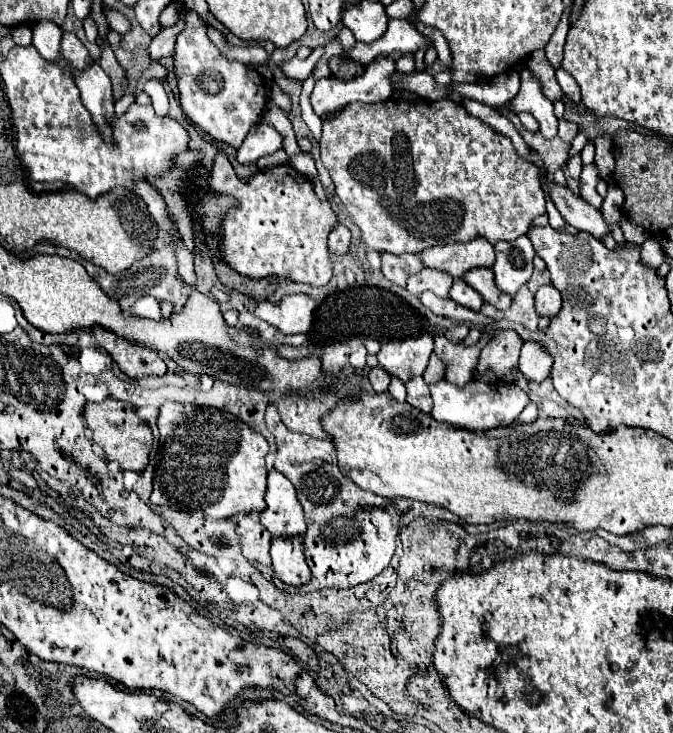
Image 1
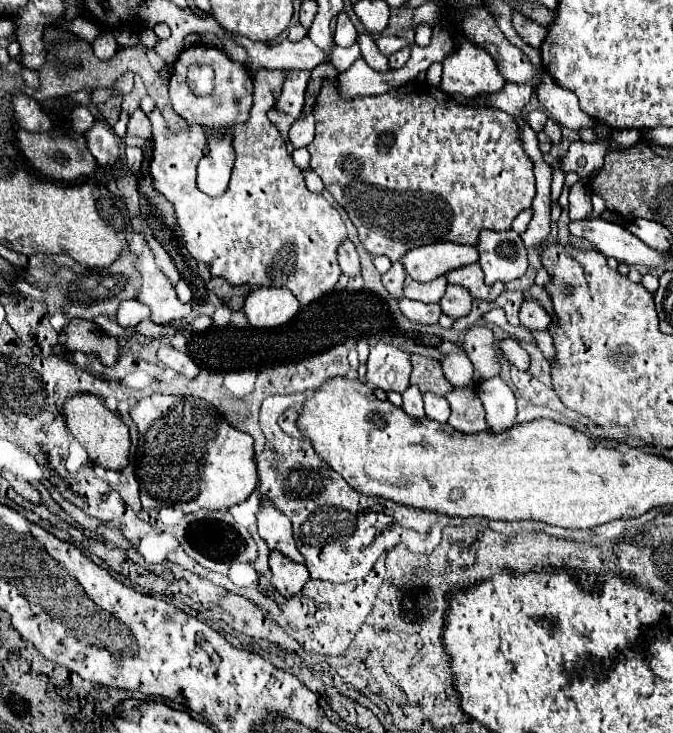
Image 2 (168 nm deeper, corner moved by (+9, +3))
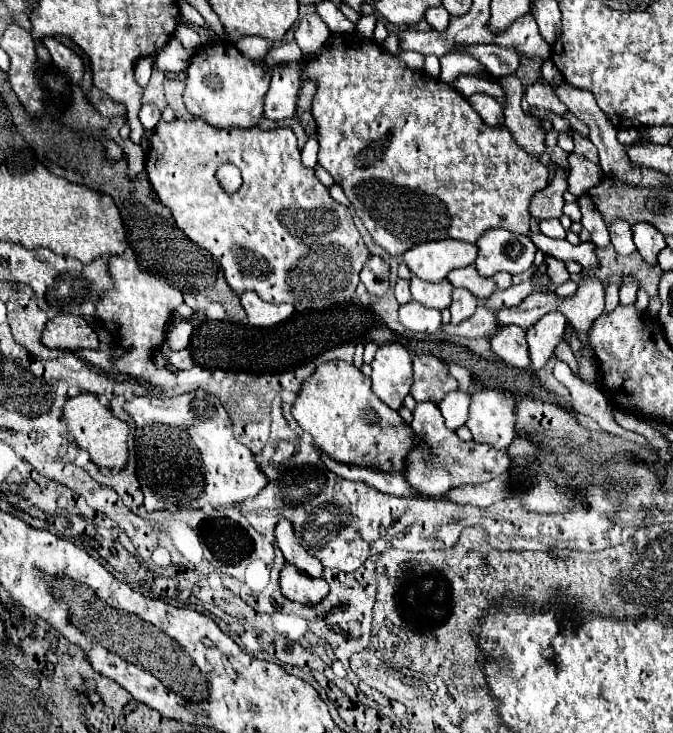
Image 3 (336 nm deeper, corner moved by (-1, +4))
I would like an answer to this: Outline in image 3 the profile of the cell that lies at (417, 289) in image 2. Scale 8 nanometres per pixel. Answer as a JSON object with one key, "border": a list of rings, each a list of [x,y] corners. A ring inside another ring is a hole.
{"border":[[[412,276],[410,288],[412,288],[412,298],[416,302],[424,304],[426,308],[438,308],[438,310],[444,310],[450,306],[450,298],[454,292],[454,286],[450,286],[448,280],[432,284],[432,282],[424,282],[416,276]]]}

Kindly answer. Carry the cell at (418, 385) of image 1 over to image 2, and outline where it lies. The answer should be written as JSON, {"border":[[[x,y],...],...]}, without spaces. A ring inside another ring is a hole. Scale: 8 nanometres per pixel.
{"border":[[[408,387],[404,393],[402,393],[402,397],[404,397],[404,405],[402,405],[402,409],[412,417],[412,419],[424,419],[426,415],[424,415],[424,405],[422,405],[422,393],[420,393],[420,389],[418,387]]]}

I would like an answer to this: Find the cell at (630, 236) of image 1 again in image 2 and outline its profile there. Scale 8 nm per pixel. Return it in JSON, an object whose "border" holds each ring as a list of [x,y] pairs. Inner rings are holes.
{"border":[[[578,181],[570,195],[568,195],[568,215],[572,221],[578,221],[578,219],[586,219],[590,213],[592,213],[592,203],[590,203],[590,189],[586,183]]]}

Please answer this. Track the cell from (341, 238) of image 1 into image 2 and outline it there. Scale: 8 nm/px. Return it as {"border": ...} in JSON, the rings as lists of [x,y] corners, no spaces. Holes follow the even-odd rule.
{"border":[[[346,239],[340,245],[338,263],[340,263],[344,275],[348,275],[348,277],[358,277],[360,275],[360,257],[358,257],[356,247],[354,247],[354,243],[350,239]]]}

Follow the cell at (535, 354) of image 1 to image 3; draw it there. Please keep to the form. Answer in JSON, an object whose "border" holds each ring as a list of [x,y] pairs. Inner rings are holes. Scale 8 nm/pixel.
{"border":[[[502,326],[490,338],[490,346],[492,352],[506,364],[522,370],[530,368],[530,354],[526,350],[526,330],[518,326]]]}

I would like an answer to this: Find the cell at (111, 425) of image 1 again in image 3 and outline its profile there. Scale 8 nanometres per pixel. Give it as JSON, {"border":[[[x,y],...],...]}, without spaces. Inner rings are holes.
{"border":[[[78,394],[74,398],[68,398],[64,404],[64,418],[68,422],[68,428],[76,440],[76,444],[90,452],[90,458],[96,466],[106,468],[124,468],[128,462],[128,424],[118,420],[110,408],[102,406],[100,400],[94,394]]]}

